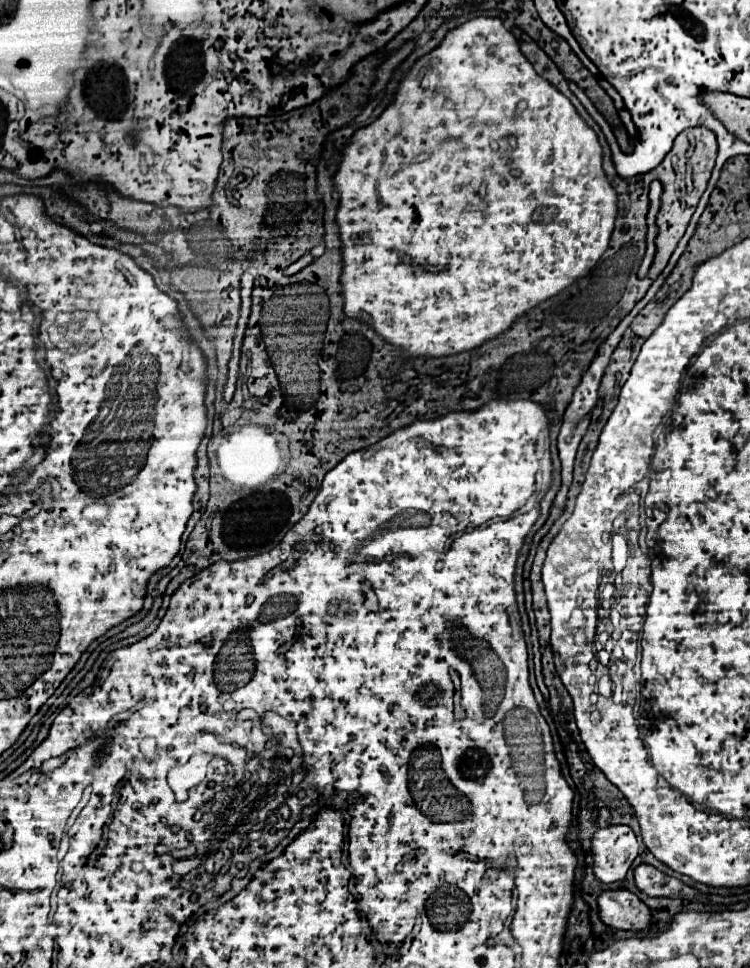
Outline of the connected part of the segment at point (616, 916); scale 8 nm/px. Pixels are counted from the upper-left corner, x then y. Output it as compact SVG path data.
M629 890L601 892L597 898L601 920L619 930L643 930L651 924L651 910Z

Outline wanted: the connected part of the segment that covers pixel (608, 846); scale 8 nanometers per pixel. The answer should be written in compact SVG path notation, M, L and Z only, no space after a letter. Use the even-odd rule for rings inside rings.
M629 826L599 828L591 836L593 872L599 882L623 880L639 854L639 844Z

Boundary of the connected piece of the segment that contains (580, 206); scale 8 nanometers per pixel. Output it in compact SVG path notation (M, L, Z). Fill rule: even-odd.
M481 16L451 30L439 48L423 56L411 68L399 86L395 102L377 118L377 122L355 132L335 174L335 188L341 194L337 224L341 230L345 264L341 276L345 314L351 318L361 318L363 322L371 324L389 344L415 356L459 354L499 336L517 320L519 314L525 314L529 308L559 294L577 278L585 276L607 250L617 216L617 194L605 178L601 154L597 134L583 122L573 104L533 70L529 60L521 54L515 36L505 30L499 18ZM489 182L495 182L495 202L481 202L479 216L467 216L469 200L473 200L477 190L481 196Z

